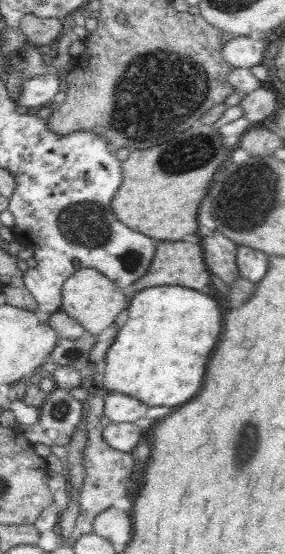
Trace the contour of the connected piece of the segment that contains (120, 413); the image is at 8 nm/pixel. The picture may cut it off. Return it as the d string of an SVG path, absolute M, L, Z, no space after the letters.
M118 392L104 393L104 415L112 422L138 422L149 405Z

